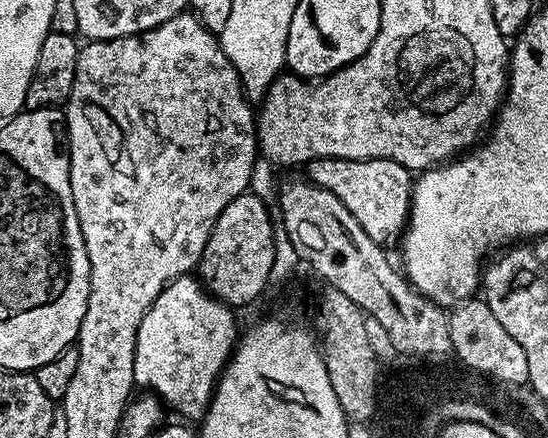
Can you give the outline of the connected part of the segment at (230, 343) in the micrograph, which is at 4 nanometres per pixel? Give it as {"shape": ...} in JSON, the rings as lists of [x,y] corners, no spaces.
{"shape":[[[197,277],[177,278],[168,283],[160,292],[160,296],[156,296],[152,308],[148,308],[144,320],[140,320],[134,353],[135,387],[158,395],[169,409],[171,406],[176,413],[183,414],[186,418],[205,418],[218,380],[222,377],[222,371],[230,361],[240,337],[240,329],[238,330],[237,324],[234,323],[234,314],[235,311],[225,302],[213,298]]]}

